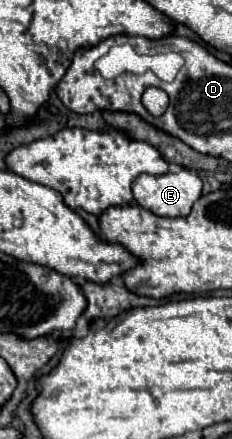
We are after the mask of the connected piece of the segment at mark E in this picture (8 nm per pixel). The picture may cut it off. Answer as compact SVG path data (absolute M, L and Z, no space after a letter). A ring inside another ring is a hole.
M180 170L178 174L142 174L132 184L134 200L156 216L188 216L200 198L202 180L196 172Z

